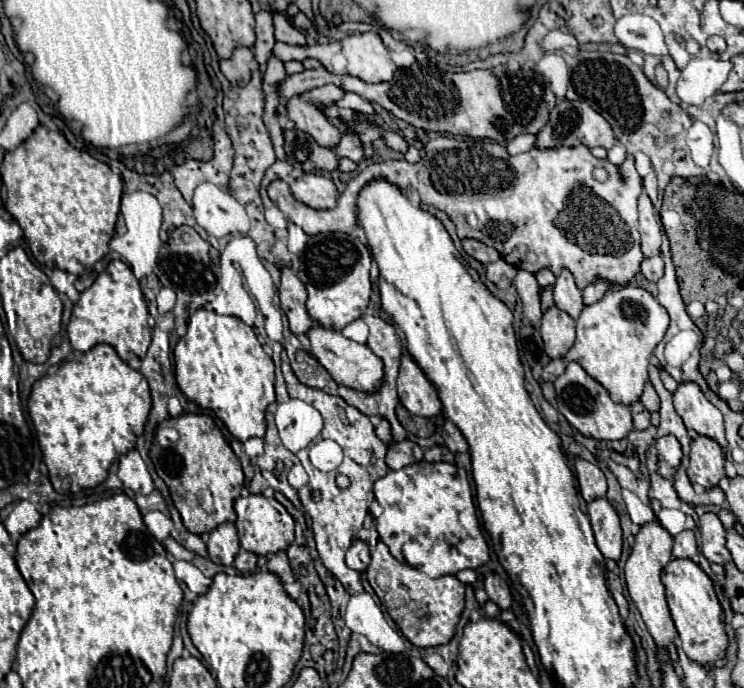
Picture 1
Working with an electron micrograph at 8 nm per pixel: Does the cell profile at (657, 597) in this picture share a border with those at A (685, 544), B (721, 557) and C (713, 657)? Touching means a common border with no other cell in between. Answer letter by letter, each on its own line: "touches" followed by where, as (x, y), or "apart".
A: touches (672, 548)
B: apart
C: touches (666, 600)

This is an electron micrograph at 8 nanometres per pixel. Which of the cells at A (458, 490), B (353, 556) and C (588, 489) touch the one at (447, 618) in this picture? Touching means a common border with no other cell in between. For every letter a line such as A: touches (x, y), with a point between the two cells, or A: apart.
A: touches (411, 565)
B: touches (370, 561)
C: apart

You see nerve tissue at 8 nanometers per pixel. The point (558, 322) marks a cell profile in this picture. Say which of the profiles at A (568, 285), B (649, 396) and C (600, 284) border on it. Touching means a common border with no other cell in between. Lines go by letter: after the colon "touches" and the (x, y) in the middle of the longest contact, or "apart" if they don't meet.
A: touches (563, 311)
B: apart
C: apart

